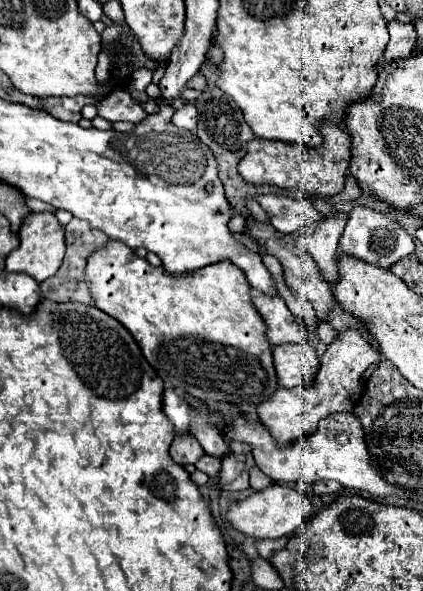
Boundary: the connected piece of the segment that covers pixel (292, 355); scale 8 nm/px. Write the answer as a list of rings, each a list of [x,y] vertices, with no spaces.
[[[309,343],[277,345],[273,349],[273,359],[281,387],[311,387],[319,371],[317,351]]]

